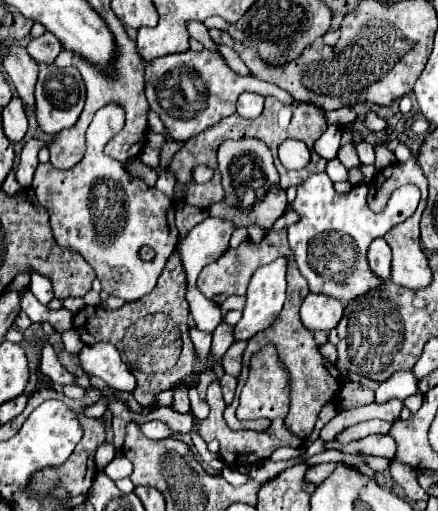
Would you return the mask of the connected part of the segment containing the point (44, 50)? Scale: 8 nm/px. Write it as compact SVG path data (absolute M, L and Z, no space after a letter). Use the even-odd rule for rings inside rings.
M45 32L43 36L33 38L27 44L27 52L37 64L51 64L57 58L57 54L61 52L61 46L53 34Z

